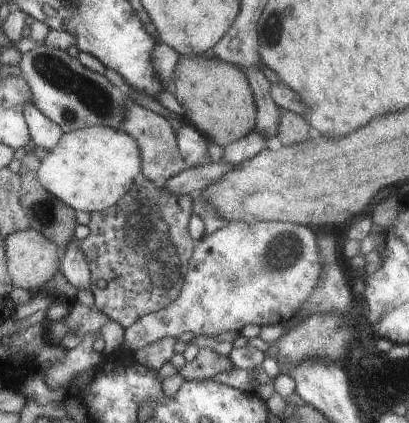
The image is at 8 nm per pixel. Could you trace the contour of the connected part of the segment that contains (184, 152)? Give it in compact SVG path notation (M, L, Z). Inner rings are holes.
M182 124L175 135L178 152L188 168L209 163L208 142L196 129Z

